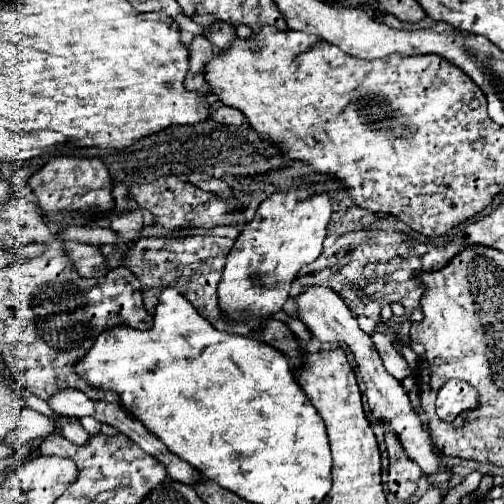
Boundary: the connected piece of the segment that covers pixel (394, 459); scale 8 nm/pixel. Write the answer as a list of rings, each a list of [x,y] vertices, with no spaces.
[[[382,422],[382,426],[386,430],[384,438],[386,438],[388,454],[390,454],[388,488],[390,488],[390,492],[394,492],[396,498],[408,500],[412,496],[412,492],[416,490],[422,470],[418,470],[418,466],[414,466],[414,462],[410,462],[410,458],[406,458],[406,452],[402,450],[402,442],[398,442],[398,436],[390,430],[390,426],[386,426],[386,422]]]

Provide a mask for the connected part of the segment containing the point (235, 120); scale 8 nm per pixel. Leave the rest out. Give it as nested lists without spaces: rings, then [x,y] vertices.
[[[218,106],[212,110],[212,118],[218,122],[218,124],[232,124],[232,126],[240,126],[246,122],[246,118],[234,110],[234,108],[228,108],[228,106]]]

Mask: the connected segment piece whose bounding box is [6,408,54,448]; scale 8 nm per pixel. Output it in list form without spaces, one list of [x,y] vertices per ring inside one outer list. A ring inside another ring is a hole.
[[[24,408],[18,428],[6,436],[6,442],[14,444],[14,448],[20,448],[20,446],[26,446],[32,438],[46,438],[50,432],[54,432],[54,424],[48,416],[36,410]]]

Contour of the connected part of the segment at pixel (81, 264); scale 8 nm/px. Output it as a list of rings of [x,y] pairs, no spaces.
[[[66,242],[64,250],[66,256],[72,260],[76,272],[82,274],[82,278],[98,278],[108,272],[104,264],[106,258],[100,254],[98,246],[82,242]]]

